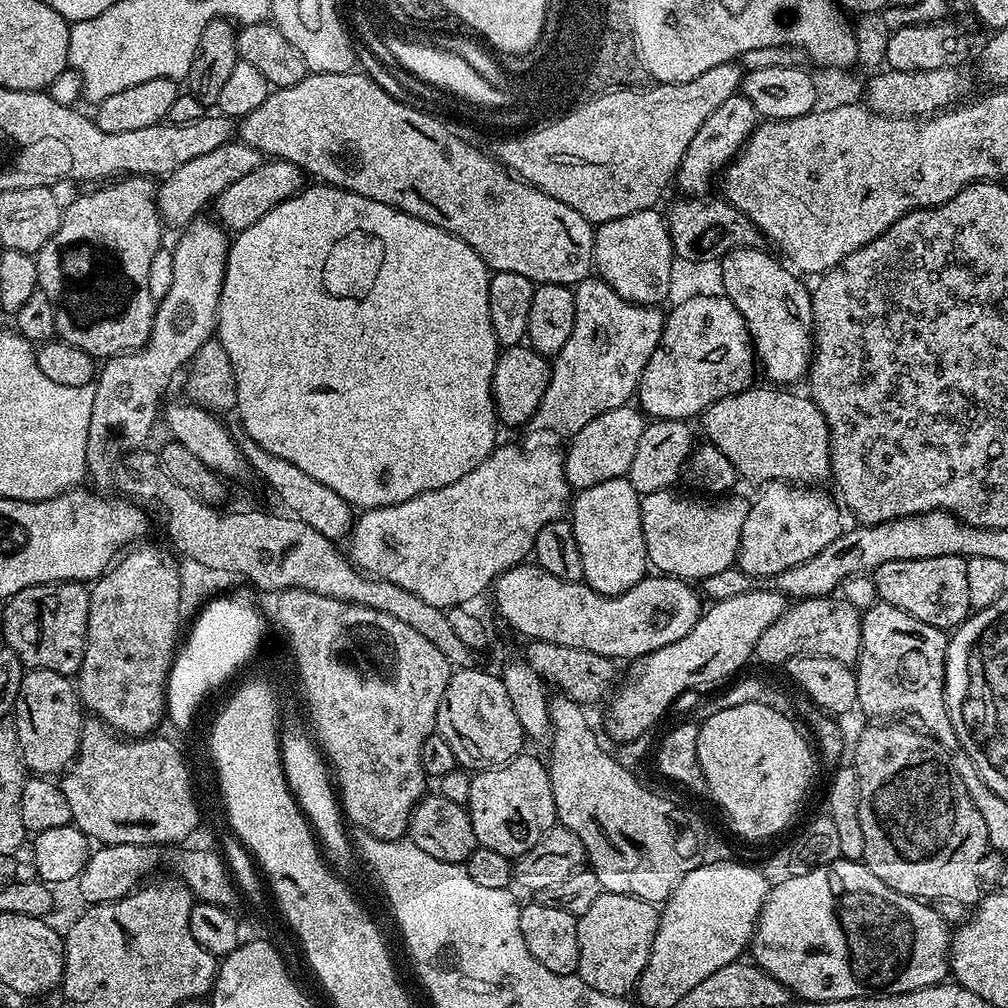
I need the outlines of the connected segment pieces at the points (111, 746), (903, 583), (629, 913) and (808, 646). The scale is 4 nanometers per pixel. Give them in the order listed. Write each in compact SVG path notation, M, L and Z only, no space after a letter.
M95 718L85 719L82 730L80 731L80 745L76 751L76 758L72 761L66 771L59 777L58 783L62 794L66 794L66 802L70 802L70 814L72 824L79 828L89 841L97 845L105 844L154 844L165 846L164 844L179 845L185 841L191 832L201 824L201 808L197 804L197 797L194 795L194 780L190 775L190 764L186 756L179 752L166 737L161 734L149 734L139 738L125 738L112 731L103 720Z
M962 556L886 562L876 568L874 579L877 597L883 603L918 618L918 622L930 622L930 626L955 630L973 611L970 585L966 582L966 559Z
M601 891L600 896L594 898L590 910L586 910L586 914L579 916L576 922L578 930L576 972L584 979L586 986L594 986L594 990L602 990L602 994L627 997L635 989L641 974L644 973L644 967L654 946L654 934L658 934L659 921L660 908L651 904L649 900L634 898L630 894Z
M815 596L809 600L798 600L789 603L783 614L774 618L762 638L758 638L758 646L754 653L755 659L764 664L783 666L795 656L821 656L834 658L849 666L855 665L860 658L861 612L850 606L843 598L832 596Z

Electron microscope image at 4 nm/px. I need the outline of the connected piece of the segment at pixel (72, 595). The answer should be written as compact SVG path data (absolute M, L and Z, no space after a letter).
M60 580L57 584L35 584L18 590L18 594L14 594L3 605L3 643L10 650L14 650L14 654L18 654L18 658L22 658L25 669L54 670L63 676L75 677L82 666L82 658L86 650L88 615L90 614L88 594L89 589L79 580Z

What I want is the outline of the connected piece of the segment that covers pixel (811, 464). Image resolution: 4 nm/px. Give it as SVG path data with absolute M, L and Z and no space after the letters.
M753 386L742 390L733 396L726 398L718 398L718 402L714 402L709 408L705 408L702 415L699 417L698 423L704 427L707 443L713 444L718 450L722 450L722 454L726 454L726 458L730 458L730 466L734 466L737 477L748 480L760 480L759 482L771 482L773 480L783 480L787 483L797 486L816 486L821 482L819 480L827 481L832 470L832 439L828 433L828 423L822 414L822 410L818 410L818 406L811 398L811 395L803 394L799 396L798 393L792 392L796 390L785 390L780 386L767 386L768 388L759 388Z

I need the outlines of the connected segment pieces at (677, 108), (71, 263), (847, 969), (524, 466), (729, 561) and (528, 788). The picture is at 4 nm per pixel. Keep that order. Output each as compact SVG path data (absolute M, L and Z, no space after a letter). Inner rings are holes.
M733 62L714 66L714 70L706 70L706 74L685 84L657 83L647 95L608 96L608 99L597 100L598 112L594 108L596 104L591 104L592 116L596 116L600 126L596 126L596 132L592 126L592 138L586 140L586 144L568 140L564 128L558 126L533 136L525 132L510 135L509 140L500 144L498 159L509 172L527 184L533 184L538 190L550 194L550 198L558 198L558 202L566 202L566 206L578 210L578 214L593 226L656 208L660 195L676 179L690 138L698 134L698 126L702 126L726 98L741 91L744 74L744 69ZM564 150L574 152L564 154ZM564 156L582 158L572 160L574 170L580 168L580 172L564 172Z
M130 176L97 188L97 192L80 196L63 209L60 229L34 259L39 291L46 293L54 306L56 336L93 358L111 358L135 352L150 338L158 303L150 294L150 261L162 246L162 221L156 206L157 185L151 179Z
M835 860L832 864L818 866L818 870L810 870L810 874L798 874L798 878L786 878L786 882L771 885L768 897L760 911L756 923L756 931L752 933L750 945L751 959L770 978L778 978L788 988L793 997L801 996L804 1000L813 1000L813 1005L819 1006L827 1000L865 1000L867 996L897 996L914 990L922 990L926 986L943 984L949 979L950 965L948 963L948 950L950 947L950 927L935 912L931 903L917 900L914 896L898 894L898 890L890 890L882 878L874 878L874 874L859 860Z
M501 443L493 448L491 454L483 462L474 466L474 470L470 470L470 474L462 474L462 478L458 478L458 482L450 482L450 486L442 486L438 490L423 492L406 502L361 511L355 517L350 539L347 541L347 544L349 544L348 548L346 547L346 552L352 563L361 572L367 572L369 576L376 576L386 582L394 582L394 586L402 586L402 590L410 590L410 594L416 594L418 598L422 598L422 602L430 602L430 606L438 606L445 610L457 606L471 605L471 600L479 592L487 593L497 576L502 575L506 570L515 568L517 564L525 563L529 559L538 530L542 530L542 526L546 526L546 522L561 519L570 504L570 489L564 473L564 452L561 449L519 448L516 444L503 444Z
M665 490L640 497L642 534L646 542L649 565L657 573L676 576L680 580L689 582L705 580L710 578L710 574L718 574L722 570L733 567L738 560L742 522L746 522L749 501L739 500L736 494L728 494L723 498L713 499L716 500L713 504L703 504L700 500L687 500L686 497L675 496L674 493L675 491Z
M521 754L497 768L477 771L470 782L467 810L479 847L515 858L526 854L557 823L548 765L536 756Z

